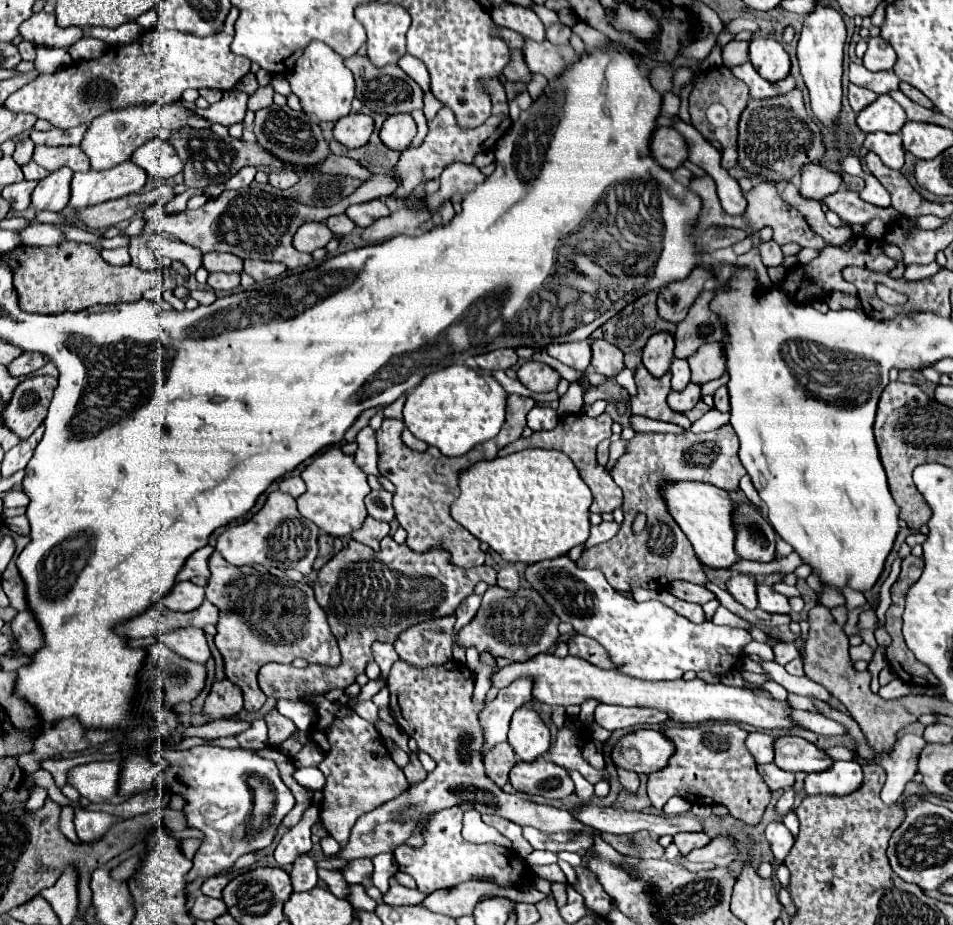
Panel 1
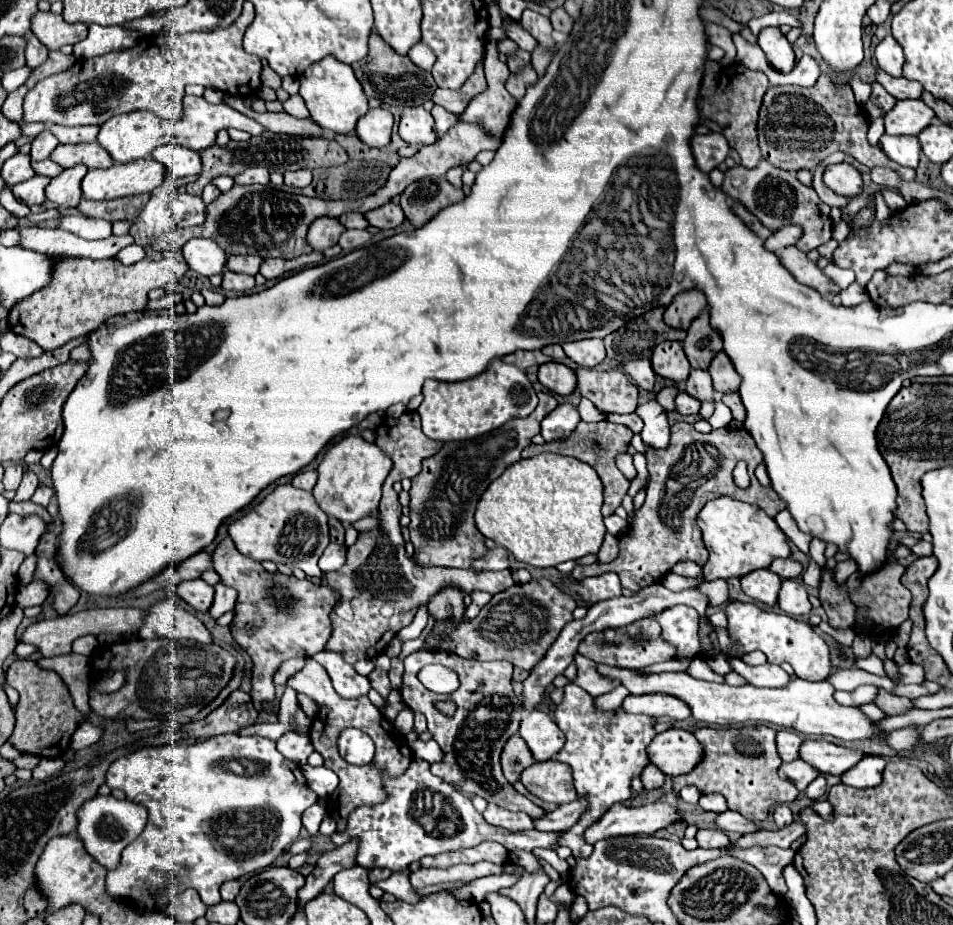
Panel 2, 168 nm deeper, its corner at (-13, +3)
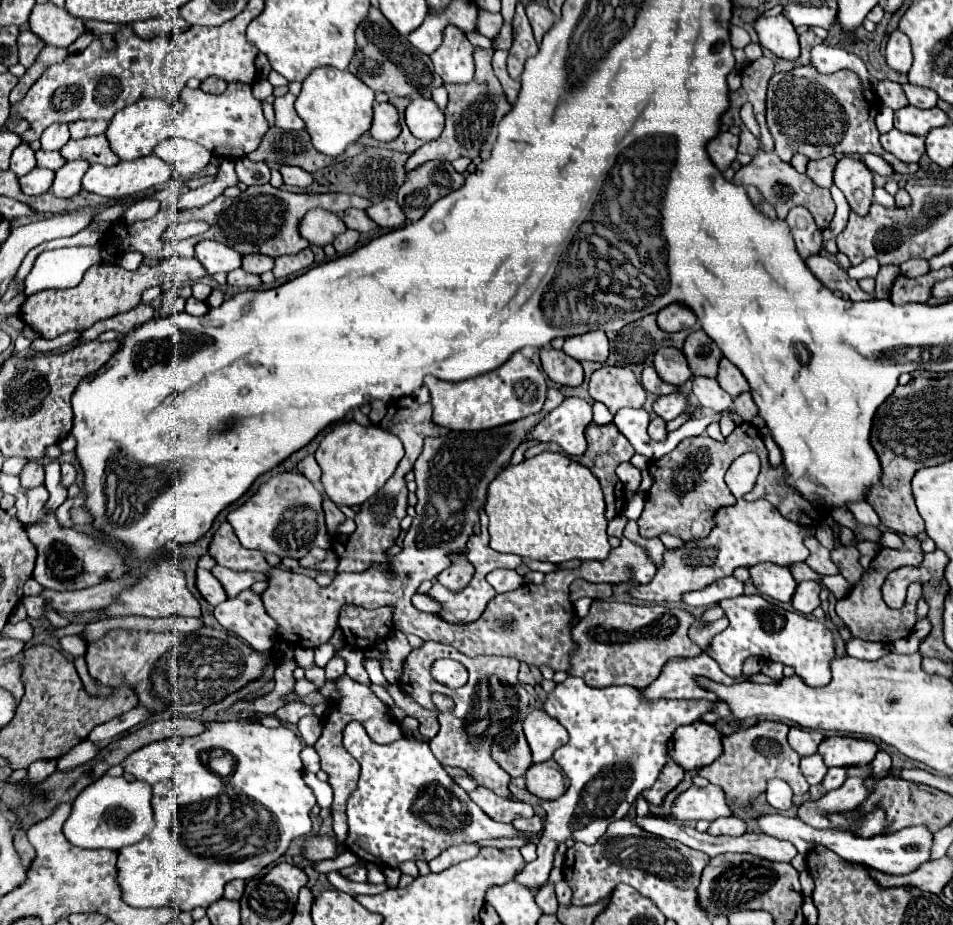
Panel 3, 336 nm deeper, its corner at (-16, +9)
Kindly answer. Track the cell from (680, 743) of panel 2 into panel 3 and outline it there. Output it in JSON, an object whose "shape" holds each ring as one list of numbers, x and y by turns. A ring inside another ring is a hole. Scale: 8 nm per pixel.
{"shape":[[692,722,680,726,668,744,668,756,676,760,684,770,696,770,712,764,722,754,722,734,706,724]]}

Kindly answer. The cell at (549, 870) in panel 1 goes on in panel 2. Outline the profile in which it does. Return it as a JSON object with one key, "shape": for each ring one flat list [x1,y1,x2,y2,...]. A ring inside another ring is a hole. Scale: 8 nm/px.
{"shape":[[513,850,510,852,510,859,515,864,523,866,529,873,535,873,542,869,532,852]]}

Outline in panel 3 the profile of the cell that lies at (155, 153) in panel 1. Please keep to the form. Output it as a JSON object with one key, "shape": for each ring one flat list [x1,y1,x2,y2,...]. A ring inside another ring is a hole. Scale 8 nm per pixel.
{"shape":[[168,138,162,144,156,146,154,154,162,160,166,160,168,164,172,164,172,168,180,174,180,176,194,176,198,172,202,172,212,154,190,140,182,140,182,138]]}

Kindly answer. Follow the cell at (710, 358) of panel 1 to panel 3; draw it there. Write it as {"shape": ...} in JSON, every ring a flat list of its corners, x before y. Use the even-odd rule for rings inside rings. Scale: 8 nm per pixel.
{"shape":[[726,358,720,360,720,372,718,372,718,378,716,380,720,382,722,390,726,390,732,398,736,398,742,392,748,392,750,390,750,384,742,376,742,372,730,360,726,360]]}

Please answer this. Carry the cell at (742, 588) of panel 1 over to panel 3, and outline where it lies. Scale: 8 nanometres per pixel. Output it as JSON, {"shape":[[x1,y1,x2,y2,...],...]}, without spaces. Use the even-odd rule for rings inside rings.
{"shape":[[772,562,752,566,750,574,752,574,752,582,758,588,758,592,762,592,778,602,790,602,796,592,796,586,798,586,790,568,778,566]]}

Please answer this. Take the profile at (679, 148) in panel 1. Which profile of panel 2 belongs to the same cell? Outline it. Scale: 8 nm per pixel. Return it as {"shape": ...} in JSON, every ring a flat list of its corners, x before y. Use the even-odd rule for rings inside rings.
{"shape":[[695,134,691,138,691,152,695,158,695,164,701,172,711,172,715,166,719,166,729,152,729,144,723,134]]}

